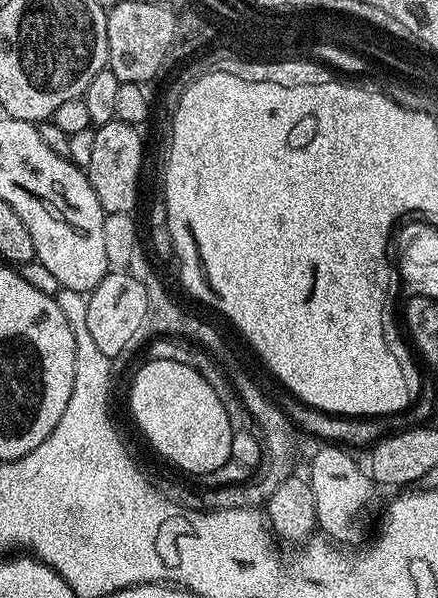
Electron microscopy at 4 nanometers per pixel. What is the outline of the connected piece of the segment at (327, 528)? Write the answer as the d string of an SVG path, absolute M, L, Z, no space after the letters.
M323 445L311 459L309 478L313 489L313 501L317 501L318 530L336 545L359 543L371 527L371 514L379 503L377 484L365 476L355 464L355 455L339 445Z

